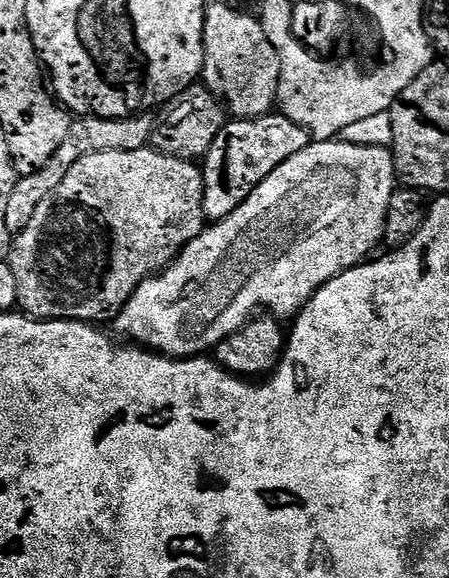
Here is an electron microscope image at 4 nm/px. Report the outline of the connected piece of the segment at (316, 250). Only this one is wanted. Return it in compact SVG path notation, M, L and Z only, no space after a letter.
M313 141L310 142L303 153L295 153L283 165L279 165L271 174L266 177L257 188L231 213L226 219L216 220L212 225L206 226L195 241L191 241L181 250L181 254L169 264L165 270L150 279L144 279L131 293L131 297L116 312L118 336L126 335L126 340L140 345L148 350L155 351L159 355L168 355L170 359L191 359L204 356L206 353L216 349L228 335L235 333L243 324L249 322L258 313L268 313L278 320L285 321L296 316L298 311L302 311L309 298L323 285L327 285L335 277L339 277L344 271L349 271L352 267L358 267L360 263L366 262L374 254L377 243L385 238L385 222L387 221L387 205L391 205L393 192L398 190L399 180L397 170L393 164L393 153L388 147L376 147L375 145L351 145L340 141Z

